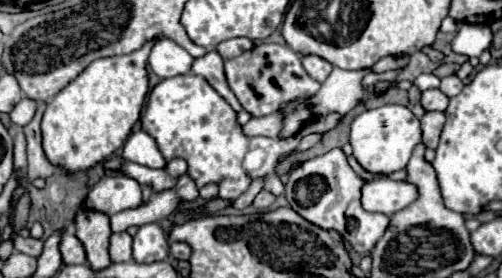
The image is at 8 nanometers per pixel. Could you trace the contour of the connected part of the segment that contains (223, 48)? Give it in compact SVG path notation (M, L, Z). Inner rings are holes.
M230 38L230 40L224 40L216 46L216 52L224 58L224 60L230 60L230 58L236 58L240 56L242 52L250 50L254 46L252 40L248 38Z

